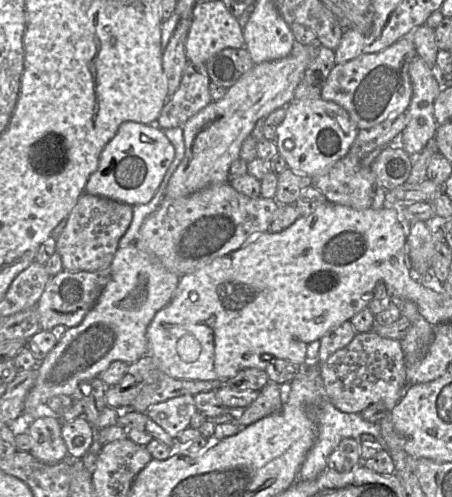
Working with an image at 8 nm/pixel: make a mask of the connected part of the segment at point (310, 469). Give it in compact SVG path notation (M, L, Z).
M322 399L321 402L313 408L313 420L317 428L317 437L301 466L298 474L299 480L311 481L316 479L326 468L328 468L328 458L330 454L345 438L359 439L362 434L371 434L377 439L381 449L386 450L378 422L368 422L363 419L360 413L342 412L339 409L336 409L328 399Z

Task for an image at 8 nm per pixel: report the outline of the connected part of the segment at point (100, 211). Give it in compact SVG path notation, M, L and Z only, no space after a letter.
M83 193L66 220L56 242L63 270L94 272L110 266L118 243L133 218L132 206Z

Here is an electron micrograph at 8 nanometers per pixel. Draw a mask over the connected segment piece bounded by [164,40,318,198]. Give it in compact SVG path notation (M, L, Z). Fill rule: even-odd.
M295 40L286 57L254 64L227 89L222 99L211 101L189 118L182 126L185 154L168 182L164 198L185 197L210 185L229 182L230 166L240 157L243 141L252 133L258 119L295 100L294 91L314 59L317 47Z

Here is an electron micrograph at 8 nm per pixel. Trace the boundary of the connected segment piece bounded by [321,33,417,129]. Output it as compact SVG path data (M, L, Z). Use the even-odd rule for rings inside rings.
M407 33L378 52L335 64L322 87L321 98L343 107L359 129L375 126L390 115L407 110L412 96L409 65L416 55L413 34Z

